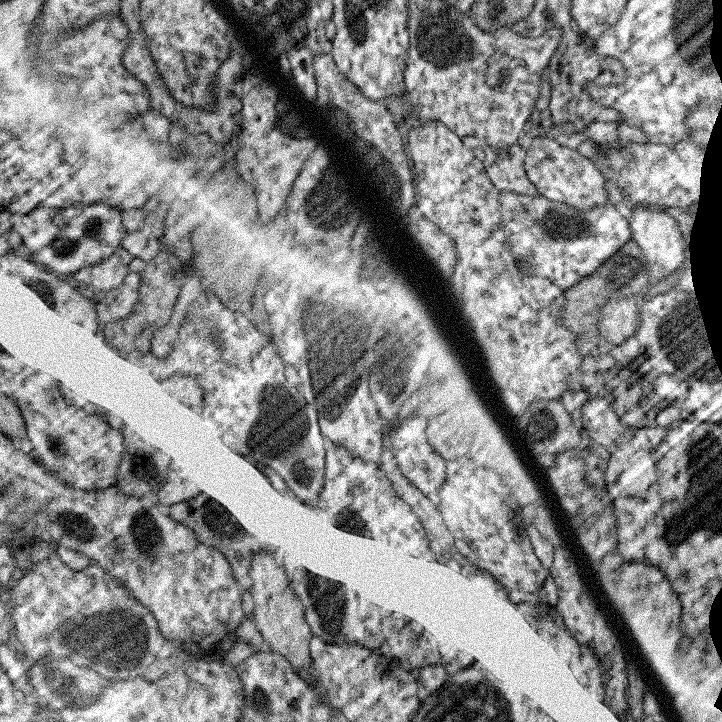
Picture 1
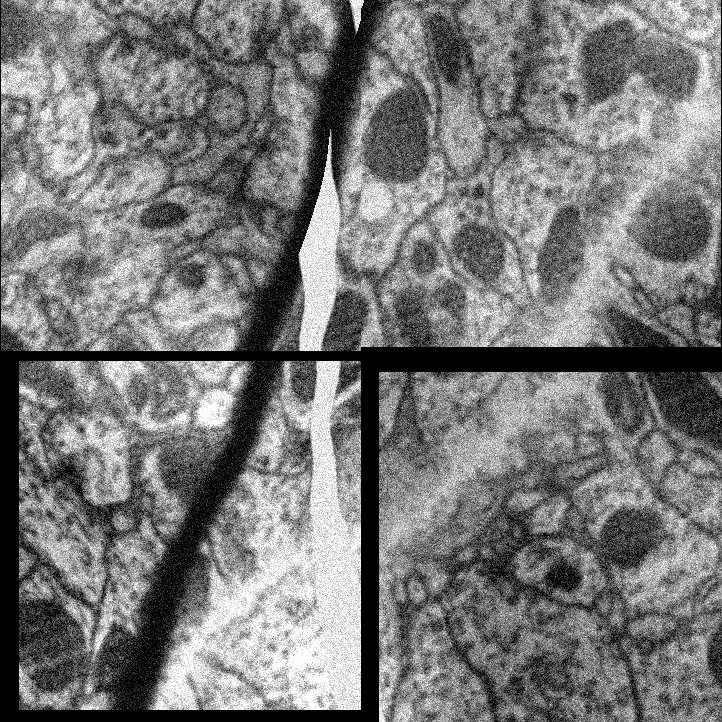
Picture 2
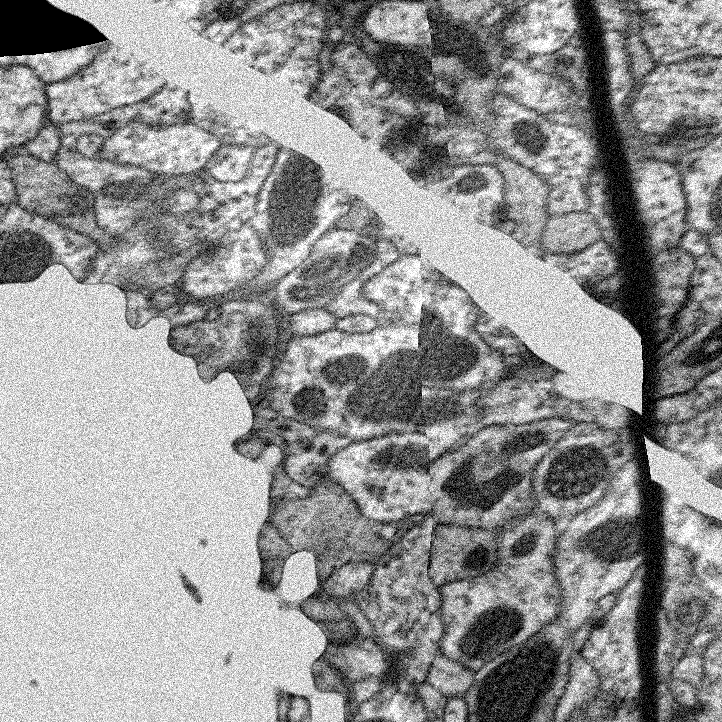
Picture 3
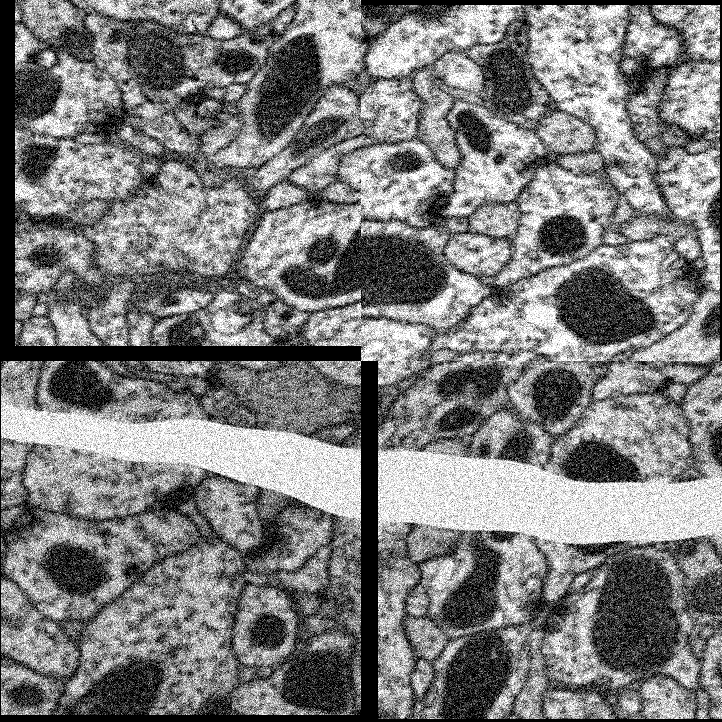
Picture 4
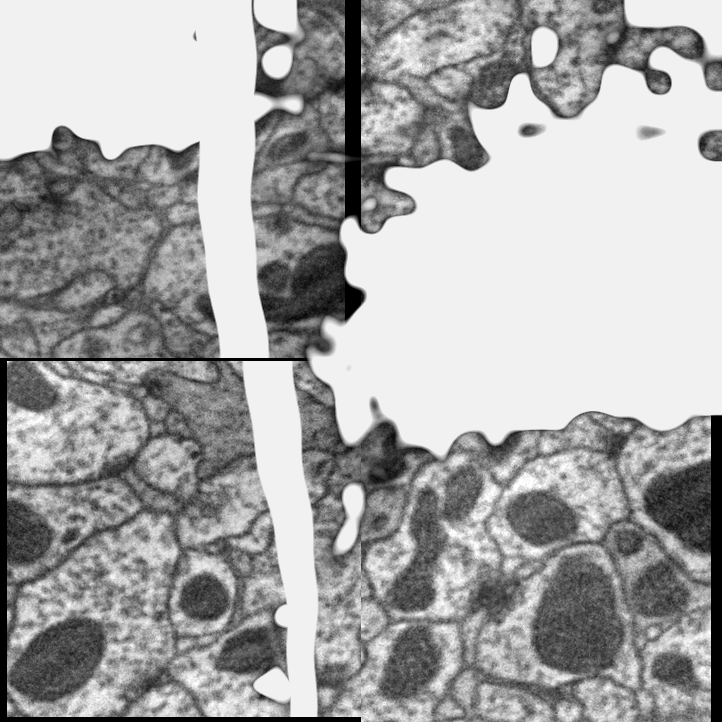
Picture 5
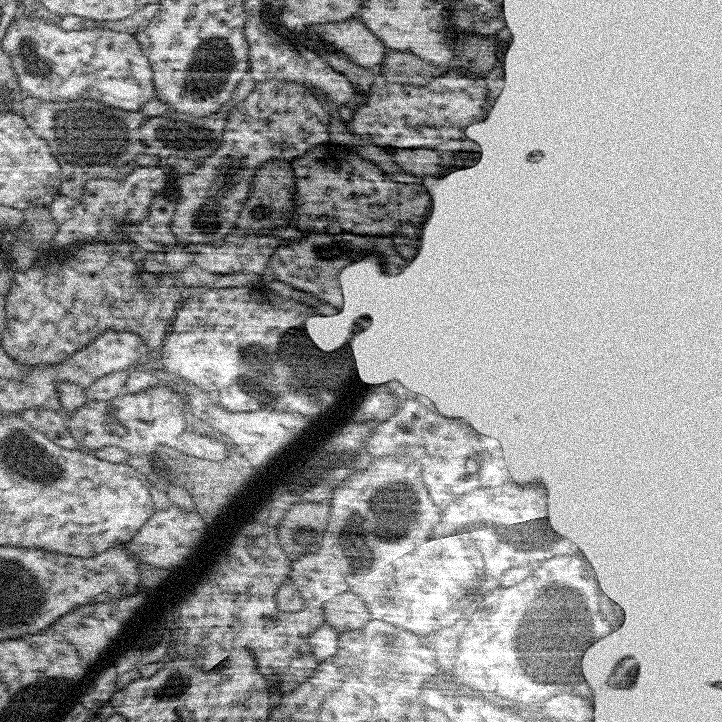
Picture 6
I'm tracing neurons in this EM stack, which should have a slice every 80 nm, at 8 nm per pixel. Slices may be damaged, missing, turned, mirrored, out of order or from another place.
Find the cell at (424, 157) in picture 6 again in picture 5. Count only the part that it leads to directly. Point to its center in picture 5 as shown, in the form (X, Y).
(451, 82)

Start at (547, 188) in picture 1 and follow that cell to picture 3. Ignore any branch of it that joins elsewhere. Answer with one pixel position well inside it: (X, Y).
(229, 164)

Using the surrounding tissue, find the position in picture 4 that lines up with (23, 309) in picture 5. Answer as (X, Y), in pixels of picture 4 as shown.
(110, 292)

